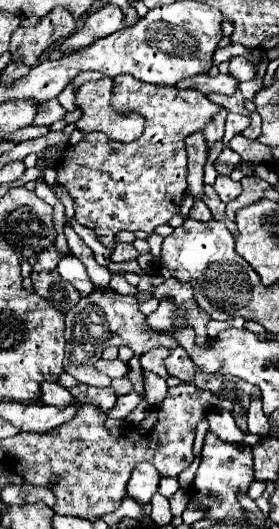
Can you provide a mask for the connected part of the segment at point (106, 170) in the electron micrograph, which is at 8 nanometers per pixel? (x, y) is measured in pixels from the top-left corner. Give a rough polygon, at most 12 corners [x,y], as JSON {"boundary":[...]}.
{"boundary":[[130,75],[114,111],[144,117],[116,143],[68,145],[56,179],[74,219],[116,233],[168,225],[186,193],[184,139],[222,107]]}

